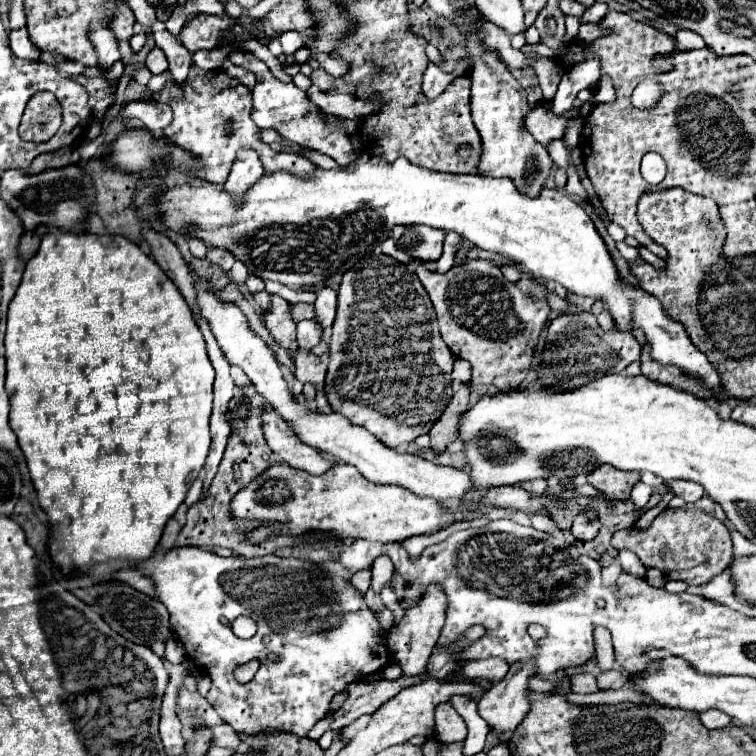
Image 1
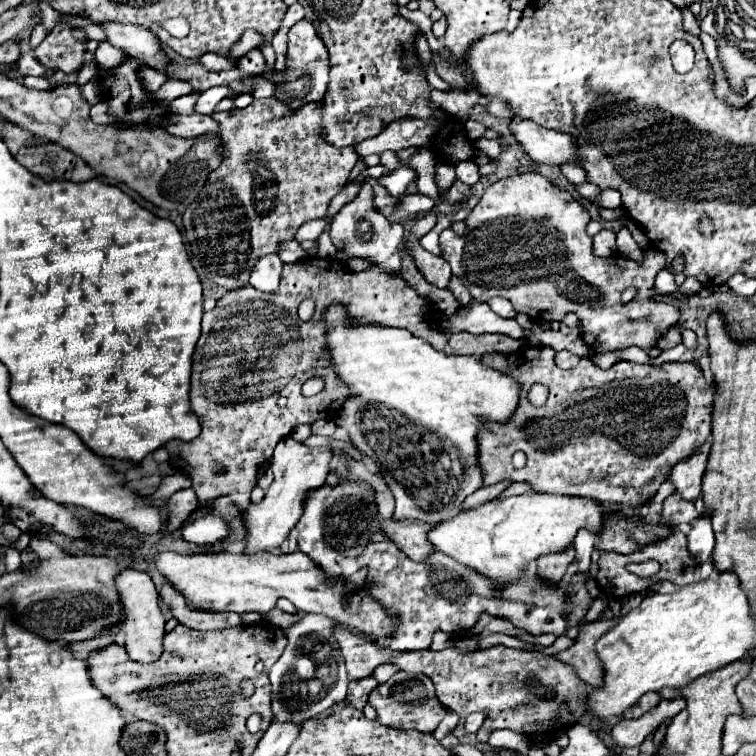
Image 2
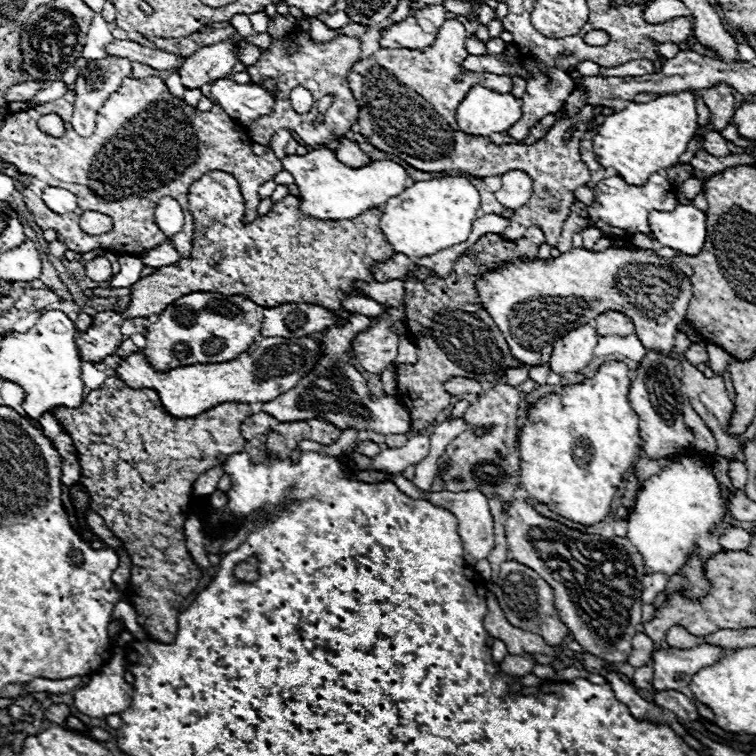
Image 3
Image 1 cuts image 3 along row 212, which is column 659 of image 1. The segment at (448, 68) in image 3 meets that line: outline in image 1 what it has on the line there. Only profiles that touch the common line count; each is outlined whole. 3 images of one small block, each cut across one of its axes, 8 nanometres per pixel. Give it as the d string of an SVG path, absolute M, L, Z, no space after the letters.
M668 508L656 517L646 530L620 530L614 534L612 544L618 550L632 550L638 554L646 568L658 568L668 578L686 584L706 584L726 570L732 560L732 538L728 528L712 514L700 508Z

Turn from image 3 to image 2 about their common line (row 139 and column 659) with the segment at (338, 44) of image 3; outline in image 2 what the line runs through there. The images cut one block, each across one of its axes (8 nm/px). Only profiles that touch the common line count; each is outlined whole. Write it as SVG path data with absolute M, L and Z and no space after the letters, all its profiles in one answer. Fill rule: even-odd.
M534 172L514 174L488 186L480 202L466 218L468 228L464 236L456 236L452 228L442 232L442 258L452 266L452 274L462 280L474 300L486 302L492 296L502 296L512 302L516 312L528 314L534 322L562 320L564 312L574 312L580 318L584 342L596 352L616 352L630 346L644 350L654 348L658 338L680 320L680 308L676 304L654 300L652 292L656 274L666 268L664 252L656 248L642 250L642 262L618 252L608 258L596 256L592 250L592 238L586 234L588 222L588 210L574 200L568 190L555 186ZM630 286L636 288L636 296L624 304L620 296Z

